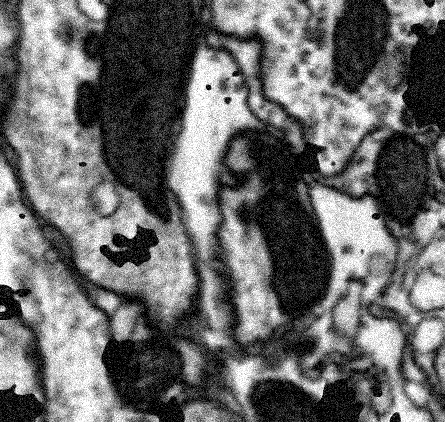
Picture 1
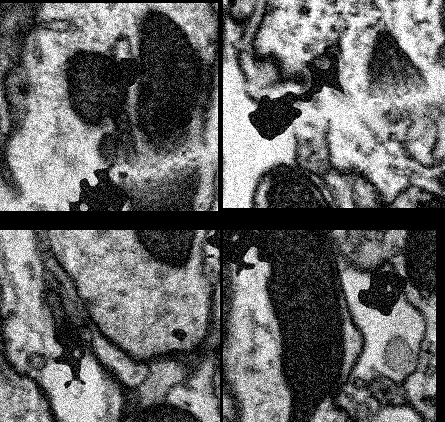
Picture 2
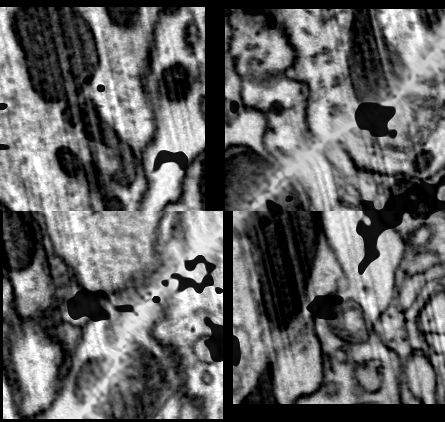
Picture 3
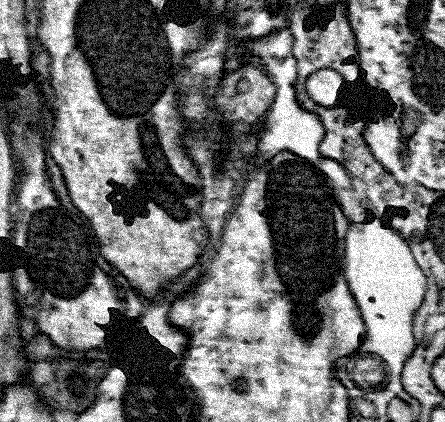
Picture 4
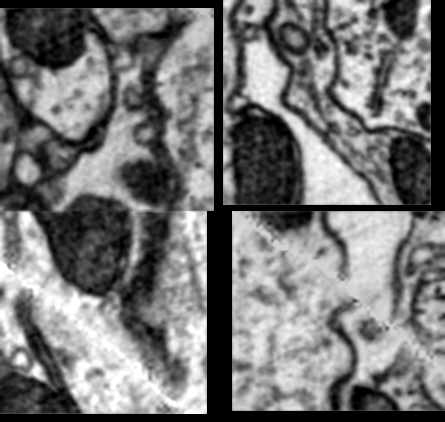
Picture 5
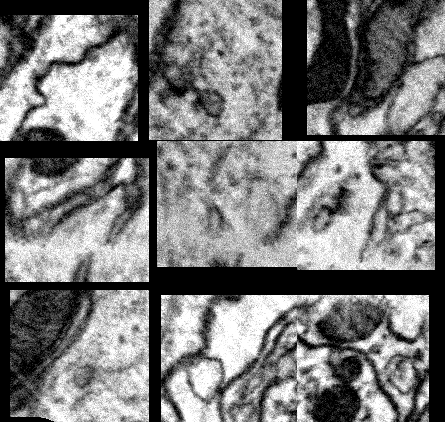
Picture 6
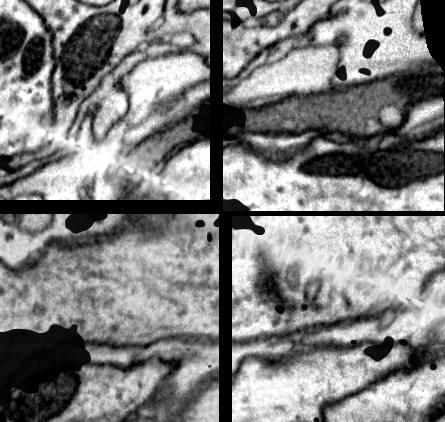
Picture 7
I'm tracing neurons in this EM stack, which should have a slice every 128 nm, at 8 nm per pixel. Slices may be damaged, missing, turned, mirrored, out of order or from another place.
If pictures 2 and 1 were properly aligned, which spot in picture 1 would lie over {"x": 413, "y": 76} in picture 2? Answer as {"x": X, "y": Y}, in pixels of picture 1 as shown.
{"x": 382, "y": 0}

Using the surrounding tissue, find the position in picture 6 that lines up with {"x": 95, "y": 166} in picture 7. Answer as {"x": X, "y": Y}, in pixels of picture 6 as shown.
{"x": 258, "y": 305}

